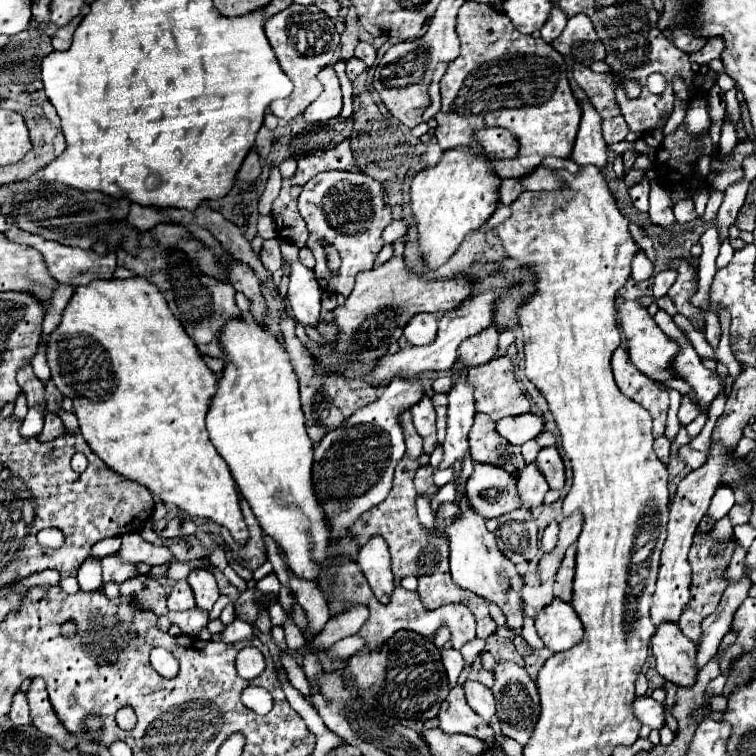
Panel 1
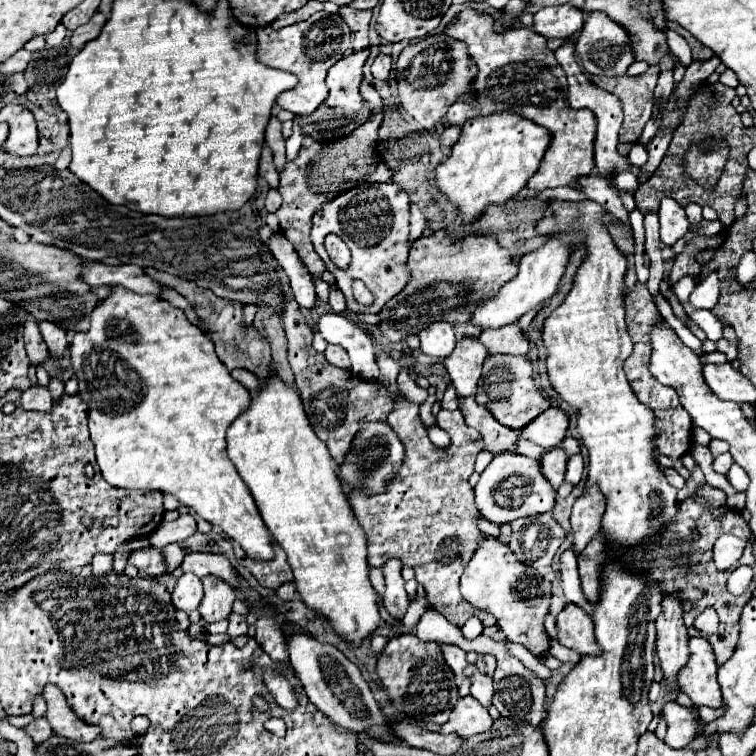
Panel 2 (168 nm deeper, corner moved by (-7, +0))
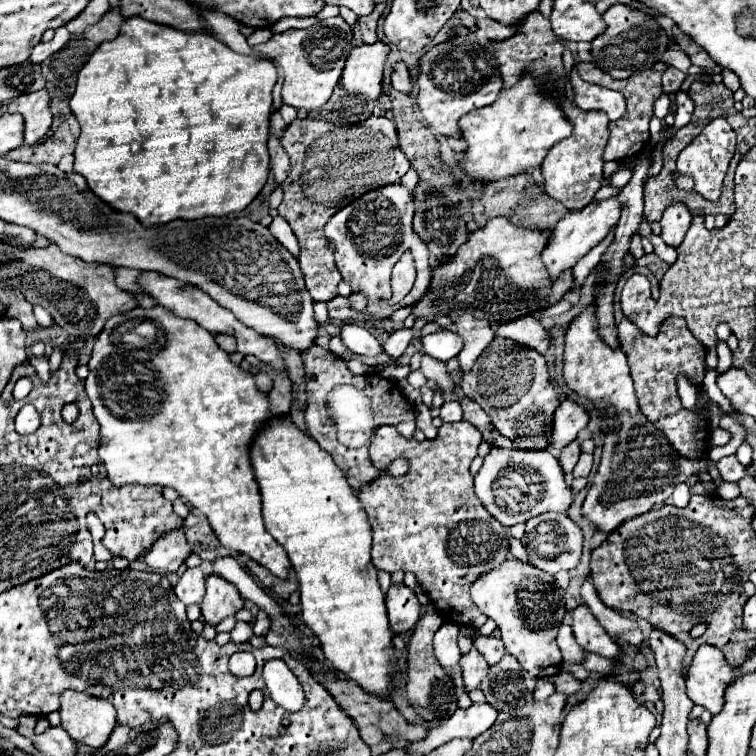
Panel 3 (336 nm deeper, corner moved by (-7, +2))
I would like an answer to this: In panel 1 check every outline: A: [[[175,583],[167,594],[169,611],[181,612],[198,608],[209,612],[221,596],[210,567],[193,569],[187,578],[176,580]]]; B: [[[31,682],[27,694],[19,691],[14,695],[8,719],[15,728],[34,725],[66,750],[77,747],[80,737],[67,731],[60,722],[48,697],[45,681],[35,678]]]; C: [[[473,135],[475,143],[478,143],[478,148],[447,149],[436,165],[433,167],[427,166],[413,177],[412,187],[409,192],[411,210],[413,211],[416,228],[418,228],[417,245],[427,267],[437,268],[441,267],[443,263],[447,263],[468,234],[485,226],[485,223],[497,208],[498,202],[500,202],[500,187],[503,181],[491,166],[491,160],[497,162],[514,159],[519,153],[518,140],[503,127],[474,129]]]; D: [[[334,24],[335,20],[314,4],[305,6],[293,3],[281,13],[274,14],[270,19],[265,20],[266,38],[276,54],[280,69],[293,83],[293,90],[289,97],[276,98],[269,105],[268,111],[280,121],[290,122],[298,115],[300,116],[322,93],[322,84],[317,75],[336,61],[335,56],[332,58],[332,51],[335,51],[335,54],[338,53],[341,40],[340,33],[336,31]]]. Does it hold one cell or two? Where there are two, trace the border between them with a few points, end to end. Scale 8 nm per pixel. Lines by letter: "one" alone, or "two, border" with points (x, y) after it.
A: two, border (187, 578), (186, 580), (193, 593), (196, 607)
B: two, border (26, 694), (29, 709), (31, 724)
C: one
D: one

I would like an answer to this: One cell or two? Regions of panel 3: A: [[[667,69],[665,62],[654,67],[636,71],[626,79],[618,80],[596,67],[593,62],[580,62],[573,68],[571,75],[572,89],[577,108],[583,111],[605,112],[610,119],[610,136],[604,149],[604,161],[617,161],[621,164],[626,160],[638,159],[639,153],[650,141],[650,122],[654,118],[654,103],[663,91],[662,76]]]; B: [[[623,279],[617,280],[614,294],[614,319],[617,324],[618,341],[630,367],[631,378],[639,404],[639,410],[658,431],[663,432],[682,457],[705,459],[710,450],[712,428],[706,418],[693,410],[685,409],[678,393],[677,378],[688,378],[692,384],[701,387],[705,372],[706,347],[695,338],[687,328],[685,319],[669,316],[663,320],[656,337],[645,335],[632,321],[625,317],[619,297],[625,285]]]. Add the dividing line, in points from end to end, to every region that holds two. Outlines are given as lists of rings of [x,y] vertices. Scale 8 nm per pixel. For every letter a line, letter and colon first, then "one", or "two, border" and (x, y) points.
A: two, border (575, 67), (587, 82), (622, 94), (625, 111), (610, 122)
B: one

